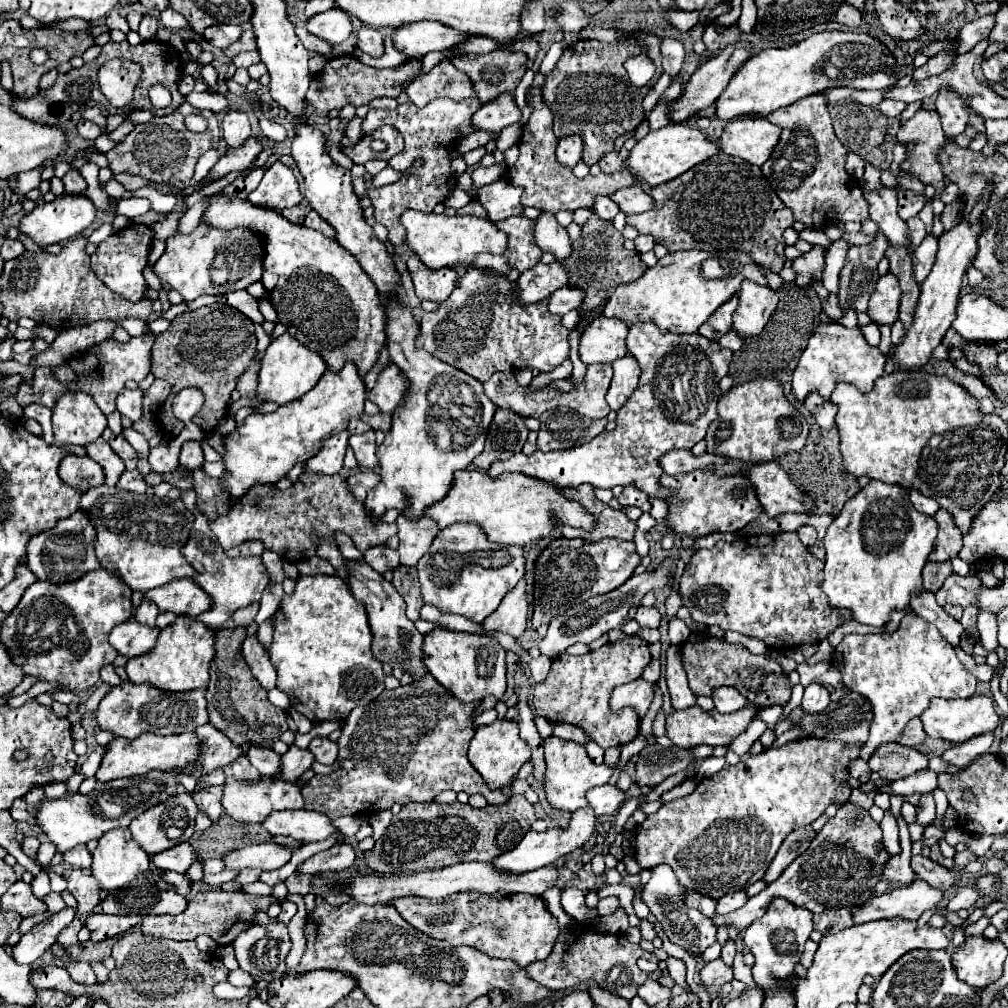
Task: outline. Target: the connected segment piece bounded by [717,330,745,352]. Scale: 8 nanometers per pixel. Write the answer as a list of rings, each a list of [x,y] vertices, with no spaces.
[[[727,332],[725,336],[723,336],[723,340],[721,342],[717,342],[721,348],[729,348],[731,352],[737,352],[741,346],[743,346],[743,342],[745,342],[745,338],[743,336],[737,336],[735,332]]]

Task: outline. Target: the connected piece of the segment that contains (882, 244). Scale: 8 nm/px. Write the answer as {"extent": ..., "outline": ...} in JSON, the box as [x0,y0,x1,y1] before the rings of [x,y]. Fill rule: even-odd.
{"extent":[839,232,889,312],"outline":[[[877,232],[875,240],[865,246],[851,246],[847,252],[847,264],[841,270],[841,290],[839,300],[845,308],[857,308],[857,312],[867,310],[869,296],[879,280],[877,264],[885,256],[889,242]]]}

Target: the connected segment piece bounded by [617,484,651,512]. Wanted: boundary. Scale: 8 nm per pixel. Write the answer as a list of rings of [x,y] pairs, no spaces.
[[[631,484],[623,488],[623,494],[617,500],[619,500],[621,506],[637,506],[643,512],[649,512],[649,508],[651,508],[649,498],[645,496],[645,492],[641,492],[637,486],[631,486]]]

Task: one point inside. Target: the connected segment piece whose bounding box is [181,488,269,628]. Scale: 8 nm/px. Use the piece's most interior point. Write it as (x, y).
(231, 582)

